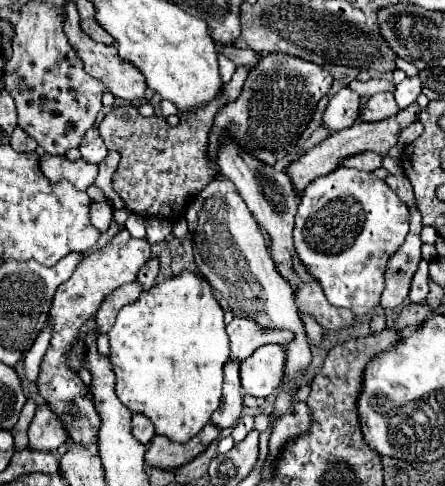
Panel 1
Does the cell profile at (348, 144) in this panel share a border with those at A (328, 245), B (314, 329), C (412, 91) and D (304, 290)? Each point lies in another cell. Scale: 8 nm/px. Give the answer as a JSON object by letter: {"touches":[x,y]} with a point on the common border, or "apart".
{"A":{"touches":[319,177]},"B":"apart","C":{"touches":[408,106]},"D":{"touches":[292,182]}}

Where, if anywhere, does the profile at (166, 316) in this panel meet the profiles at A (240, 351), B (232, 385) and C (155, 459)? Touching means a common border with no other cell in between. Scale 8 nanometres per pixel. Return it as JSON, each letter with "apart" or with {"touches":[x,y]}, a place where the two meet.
{"A":{"touches":[228,341]},"B":{"touches":[222,390]},"C":{"touches":[182,442]}}

